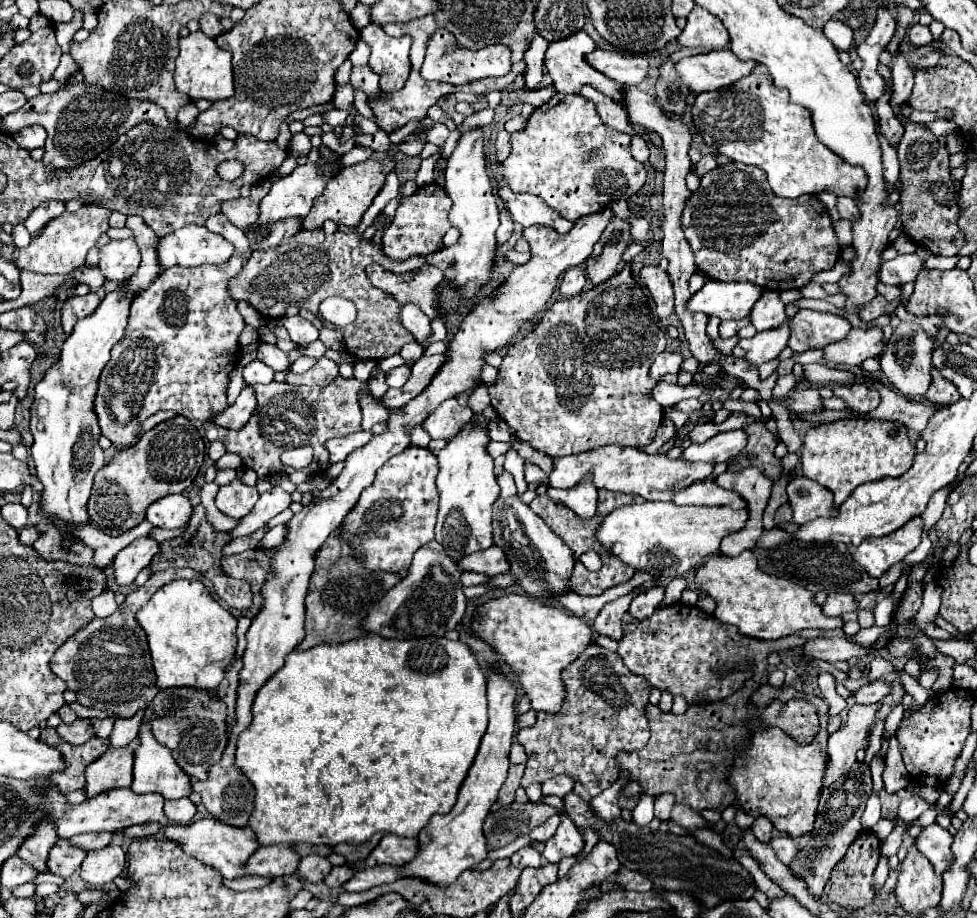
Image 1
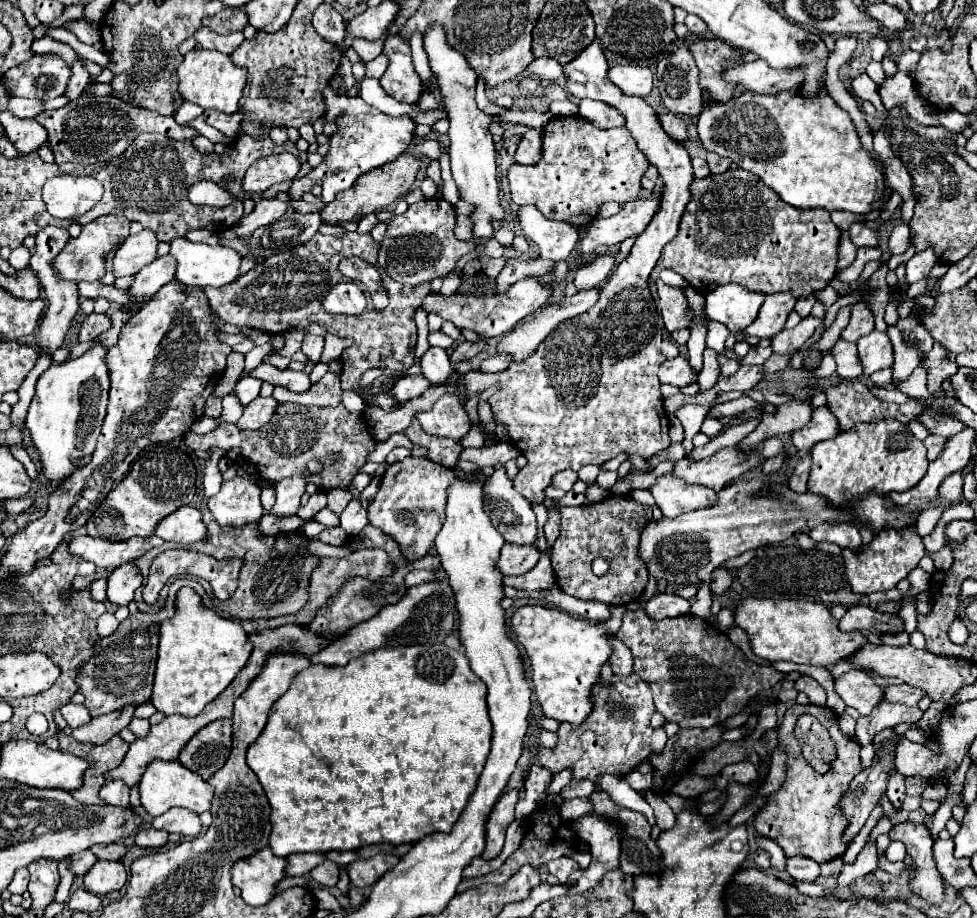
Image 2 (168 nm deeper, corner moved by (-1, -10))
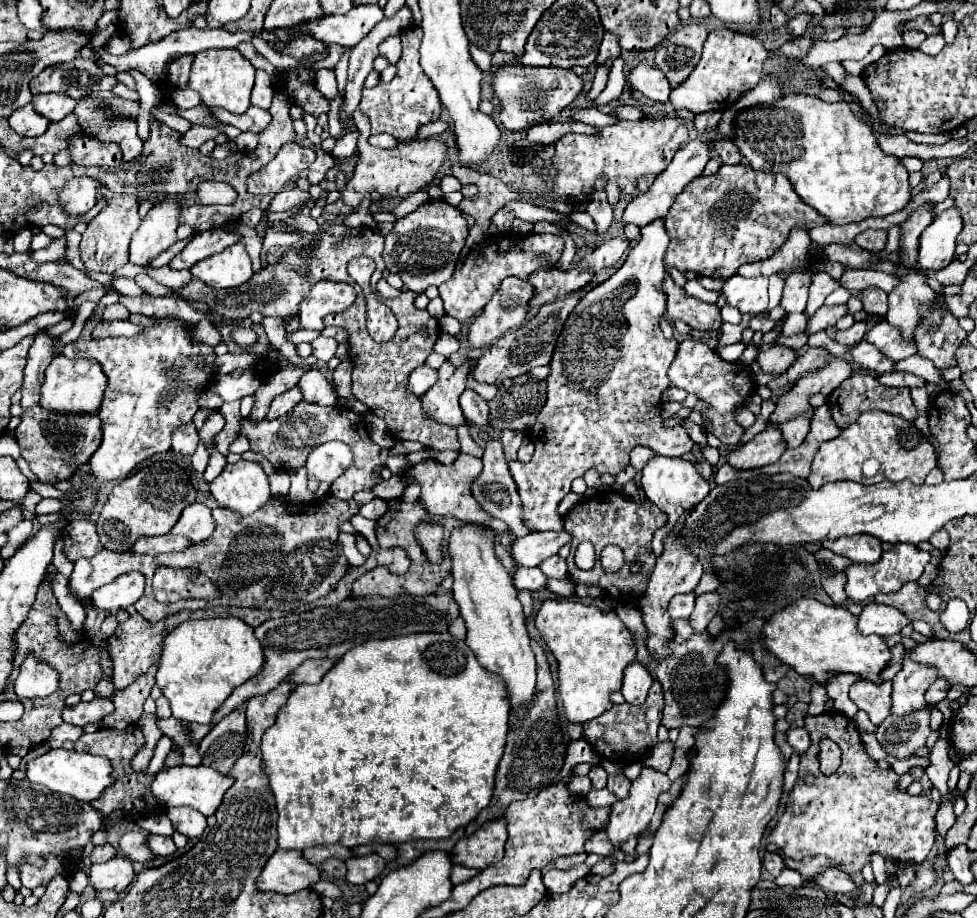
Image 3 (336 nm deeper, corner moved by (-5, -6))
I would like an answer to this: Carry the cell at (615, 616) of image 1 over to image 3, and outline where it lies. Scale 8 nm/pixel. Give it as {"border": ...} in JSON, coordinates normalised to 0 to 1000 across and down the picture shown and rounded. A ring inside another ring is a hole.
{"border":[[[646,722],[640,729],[636,755],[638,755],[638,759],[640,759],[642,766],[646,766],[646,768],[658,768],[666,744],[668,744],[668,740],[662,733],[662,729],[656,722]]]}

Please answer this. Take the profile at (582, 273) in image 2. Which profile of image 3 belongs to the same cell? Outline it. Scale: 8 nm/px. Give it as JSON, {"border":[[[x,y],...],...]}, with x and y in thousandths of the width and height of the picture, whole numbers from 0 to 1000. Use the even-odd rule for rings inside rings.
{"border":[[[627,258],[621,260],[617,267],[613,267],[609,273],[601,276],[595,286],[599,293],[605,293],[607,297],[613,297],[619,291],[625,291],[636,282],[636,278],[644,271],[644,263],[640,258]]]}

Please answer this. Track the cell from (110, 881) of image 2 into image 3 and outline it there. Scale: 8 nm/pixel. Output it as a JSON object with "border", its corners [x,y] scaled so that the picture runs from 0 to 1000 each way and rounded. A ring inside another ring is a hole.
{"border":[[[124,931],[105,942],[93,942],[91,947],[91,962],[97,968],[116,968],[120,973],[128,971],[134,964],[136,955],[136,940]]]}

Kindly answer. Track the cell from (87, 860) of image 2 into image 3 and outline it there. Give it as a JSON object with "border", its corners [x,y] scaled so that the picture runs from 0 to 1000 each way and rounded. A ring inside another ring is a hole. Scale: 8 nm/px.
{"border":[[[114,918],[99,920],[99,923],[95,925],[95,929],[93,929],[93,940],[107,940],[107,938],[120,934],[120,931],[122,931],[122,927],[120,927],[120,923],[116,923]]]}

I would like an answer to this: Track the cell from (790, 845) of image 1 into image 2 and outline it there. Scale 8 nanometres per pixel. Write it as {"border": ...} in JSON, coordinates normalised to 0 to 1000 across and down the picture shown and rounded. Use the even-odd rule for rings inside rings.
{"border":[[[814,934],[814,936],[806,936],[803,949],[812,955],[812,958],[820,958],[820,960],[832,960],[838,953],[838,940],[830,938],[830,936],[822,936],[822,934]]]}

